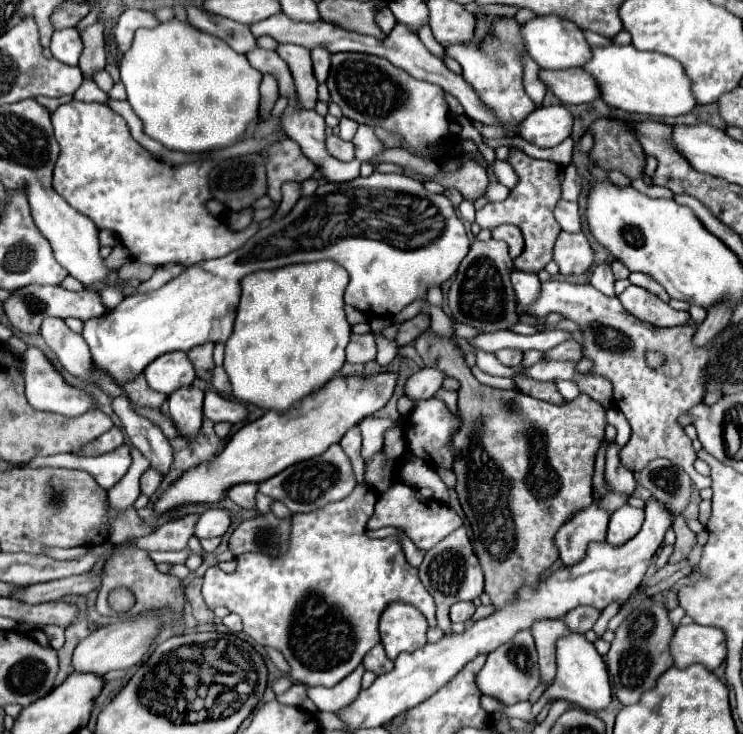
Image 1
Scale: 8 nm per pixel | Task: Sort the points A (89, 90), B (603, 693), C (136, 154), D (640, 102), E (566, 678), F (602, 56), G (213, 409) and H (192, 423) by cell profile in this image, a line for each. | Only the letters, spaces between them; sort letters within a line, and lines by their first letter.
A
B E
C
D F
G
H

